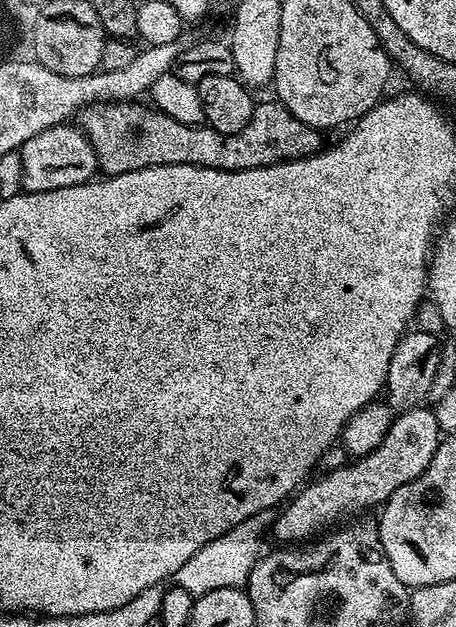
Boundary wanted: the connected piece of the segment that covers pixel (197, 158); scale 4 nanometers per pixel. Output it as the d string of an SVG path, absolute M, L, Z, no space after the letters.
M271 100L261 105L259 102L253 108L250 123L234 135L204 125L178 123L178 119L170 119L170 115L159 113L154 107L144 110L136 101L88 105L79 112L78 125L94 147L99 172L110 177L155 165L200 165L203 169L246 171L319 153L321 130L302 123L302 119L294 119L279 100Z

